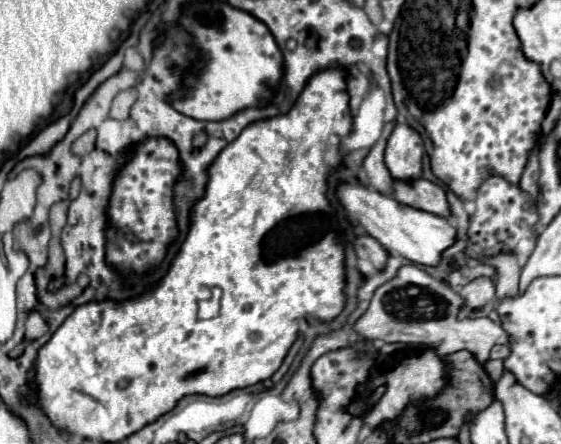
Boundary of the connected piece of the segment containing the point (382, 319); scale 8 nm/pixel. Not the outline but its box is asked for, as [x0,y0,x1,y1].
[355,265,507,365]

